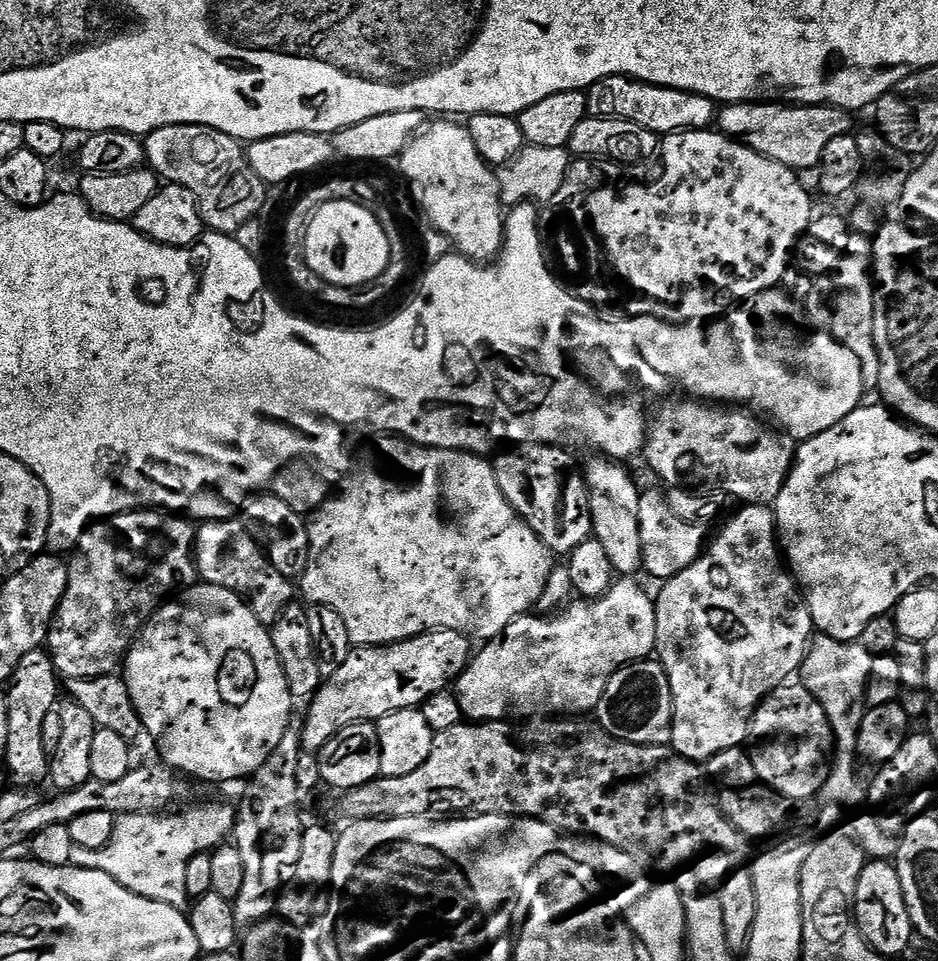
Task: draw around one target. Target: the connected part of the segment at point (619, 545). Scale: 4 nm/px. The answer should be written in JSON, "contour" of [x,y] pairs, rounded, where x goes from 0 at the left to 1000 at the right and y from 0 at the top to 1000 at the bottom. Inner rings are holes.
{"contour":[[[639,472],[622,484],[623,501],[627,504],[627,517],[631,532],[631,553],[633,560],[642,564],[642,569],[650,580],[654,592],[661,597],[678,597],[687,585],[687,565],[682,555],[680,522],[683,509],[678,508],[674,495],[664,482],[649,479]]]}

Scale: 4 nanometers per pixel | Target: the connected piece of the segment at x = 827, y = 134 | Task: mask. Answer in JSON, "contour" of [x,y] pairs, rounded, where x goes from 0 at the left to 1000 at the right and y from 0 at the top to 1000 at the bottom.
{"contour":[[[790,106],[774,108],[765,117],[765,133],[779,146],[787,146],[800,156],[812,160],[822,166],[834,169],[840,175],[856,177],[869,176],[874,170],[881,151],[888,144],[903,142],[909,136],[907,116],[888,112],[886,108],[845,108],[843,106]]]}

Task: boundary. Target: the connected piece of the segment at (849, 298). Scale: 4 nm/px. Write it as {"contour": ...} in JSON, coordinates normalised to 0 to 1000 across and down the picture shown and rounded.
{"contour":[[[914,245],[904,254],[904,261],[897,266],[889,284],[889,327],[886,349],[903,359],[923,385],[937,384],[938,374],[932,356],[932,303],[930,287],[930,255],[926,247]]]}

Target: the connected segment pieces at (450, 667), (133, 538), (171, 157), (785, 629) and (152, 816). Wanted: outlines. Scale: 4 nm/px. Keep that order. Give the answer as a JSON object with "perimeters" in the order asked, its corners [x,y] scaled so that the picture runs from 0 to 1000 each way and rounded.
{"perimeters":[[[[471,653],[422,670],[376,673],[369,689],[365,689],[332,725],[328,742],[322,750],[321,775],[329,783],[340,784],[348,772],[355,770],[369,755],[400,751],[420,739],[448,737],[454,726],[474,719],[495,700],[505,682],[503,670],[495,659]]],[[[142,531],[139,533],[128,533],[125,537],[116,537],[102,542],[101,545],[94,546],[94,550],[87,556],[87,560],[82,564],[72,589],[72,613],[60,632],[60,642],[55,645],[55,651],[51,655],[51,665],[49,667],[50,677],[54,678],[55,687],[60,691],[60,698],[65,704],[78,708],[79,706],[100,706],[101,703],[118,703],[131,692],[132,684],[141,674],[141,667],[149,661],[151,655],[162,644],[166,634],[172,632],[173,626],[178,625],[184,619],[191,608],[205,610],[210,607],[211,596],[209,593],[209,549],[204,540],[192,535],[180,535],[175,531]]],[[[182,129],[159,137],[151,149],[157,174],[172,188],[203,198],[225,240],[251,243],[281,208],[283,189],[271,181],[261,151],[247,142],[214,129]]],[[[793,524],[789,527],[789,530],[781,535],[776,541],[776,546],[764,556],[763,559],[758,559],[757,565],[754,567],[753,573],[742,582],[736,589],[731,589],[731,593],[727,593],[723,597],[712,600],[707,605],[706,611],[708,612],[704,616],[704,620],[698,621],[699,626],[699,669],[701,671],[701,686],[704,692],[710,697],[710,701],[714,706],[714,718],[716,719],[716,725],[719,726],[719,743],[716,744],[716,769],[714,771],[714,777],[716,777],[724,787],[731,789],[732,791],[741,791],[743,793],[753,793],[757,789],[761,789],[761,785],[770,785],[770,780],[778,780],[779,778],[790,777],[794,773],[793,769],[799,769],[800,759],[802,755],[802,744],[806,741],[806,738],[810,736],[810,732],[823,721],[826,716],[830,716],[843,709],[845,704],[852,700],[856,693],[857,686],[859,686],[868,665],[868,650],[866,647],[866,640],[861,634],[861,627],[857,624],[857,618],[852,608],[849,606],[848,599],[844,598],[839,586],[838,580],[832,569],[832,563],[827,557],[827,535],[826,532],[818,524]]],[[[213,837],[189,849],[164,845],[134,845],[124,850],[122,868],[109,886],[97,892],[97,900],[117,909],[132,924],[151,934],[177,939],[196,947],[203,933],[198,926],[198,901],[212,887],[225,888],[248,869],[253,842],[243,837]]]]}

